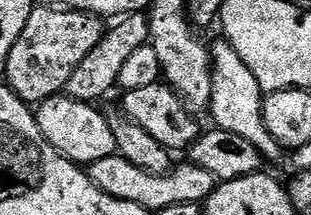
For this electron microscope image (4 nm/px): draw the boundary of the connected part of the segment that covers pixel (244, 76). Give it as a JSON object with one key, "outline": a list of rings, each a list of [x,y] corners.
{"outline":[[[226,40],[212,42],[212,105],[210,115],[214,121],[215,129],[234,132],[234,136],[242,136],[242,140],[250,140],[254,148],[258,148],[261,159],[276,162],[282,155],[282,148],[270,132],[266,132],[266,124],[262,120],[262,104],[265,91],[261,90],[258,80],[254,80],[254,72],[246,68],[242,56],[234,52],[234,48]]]}

